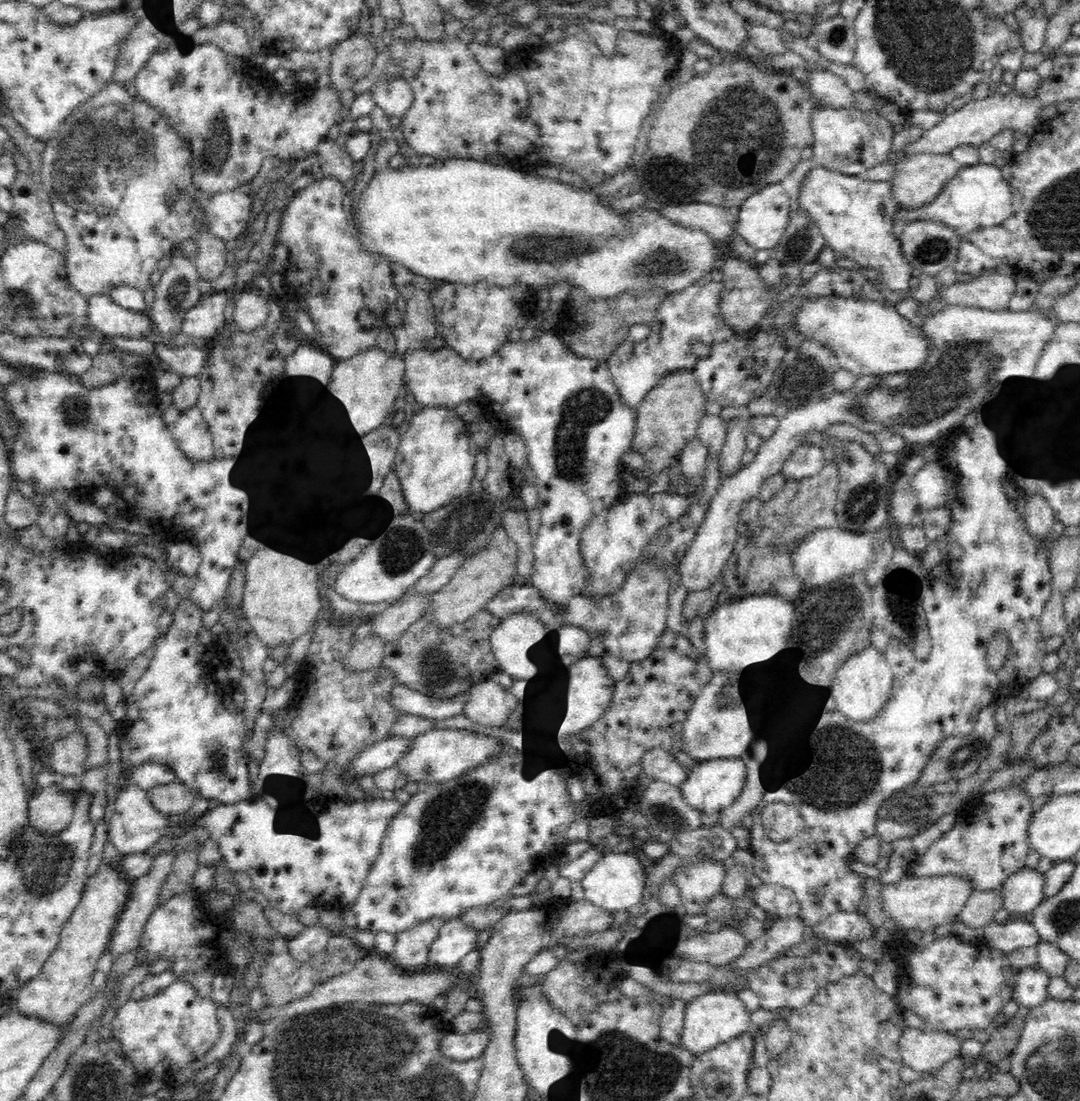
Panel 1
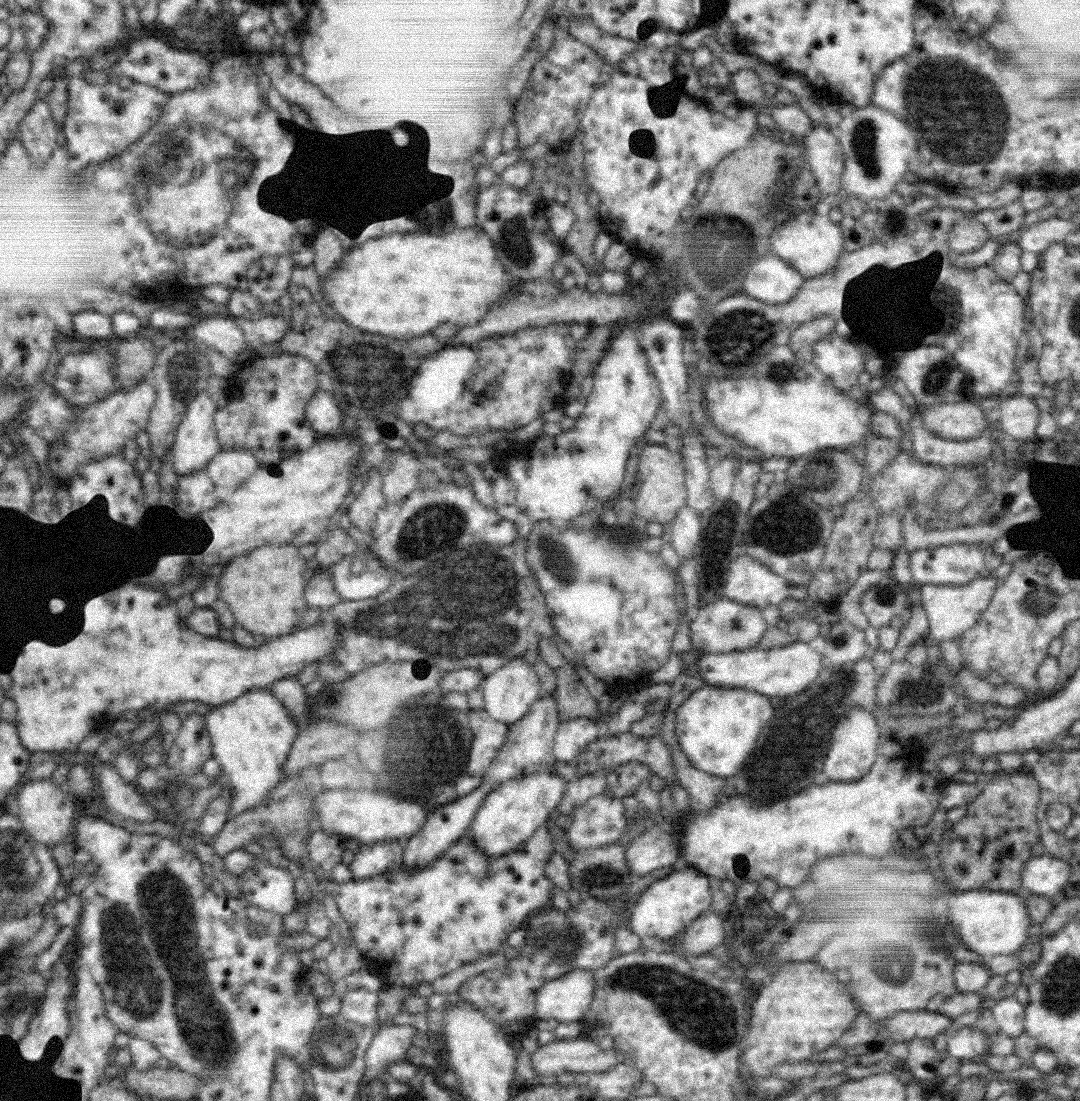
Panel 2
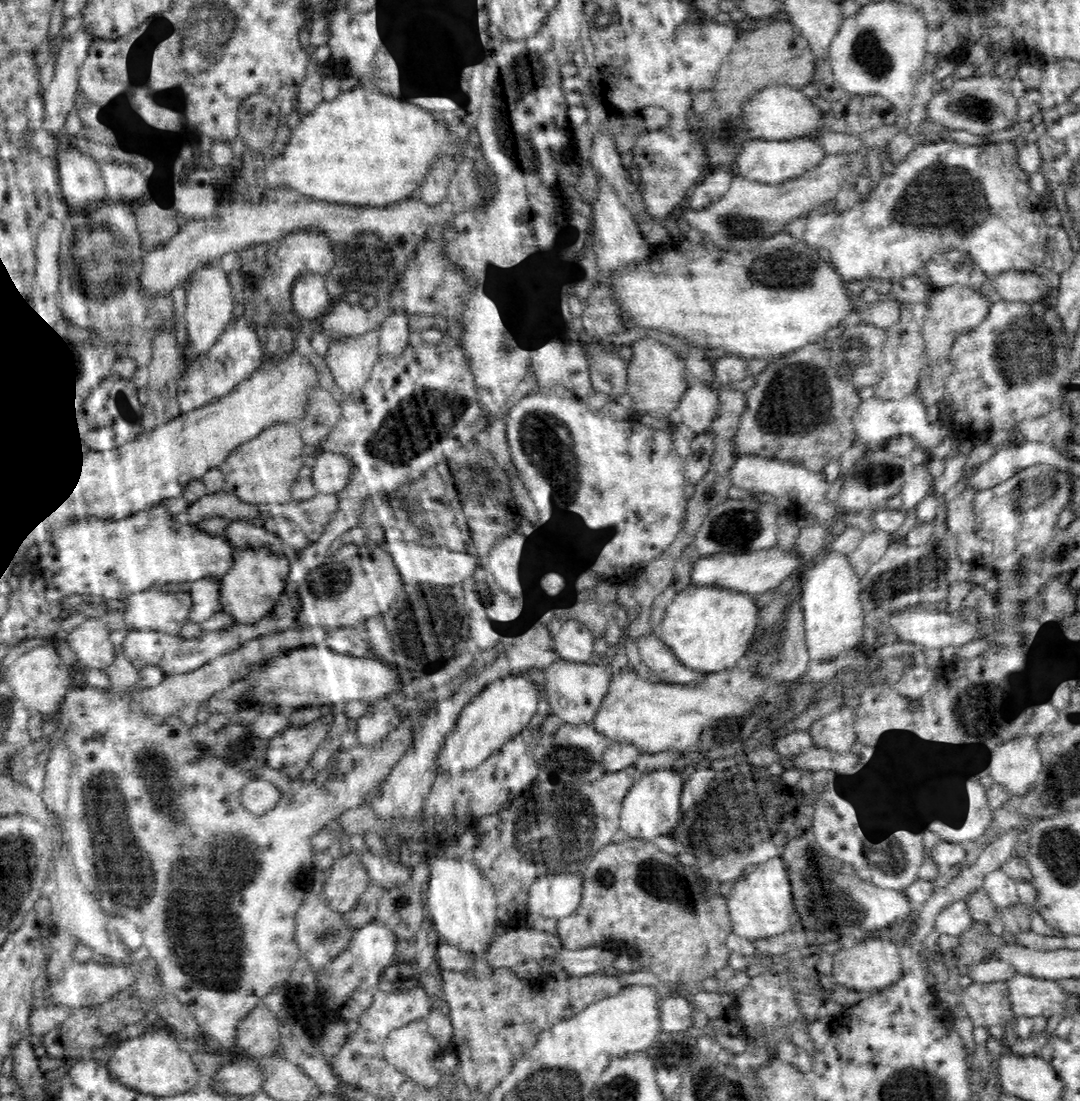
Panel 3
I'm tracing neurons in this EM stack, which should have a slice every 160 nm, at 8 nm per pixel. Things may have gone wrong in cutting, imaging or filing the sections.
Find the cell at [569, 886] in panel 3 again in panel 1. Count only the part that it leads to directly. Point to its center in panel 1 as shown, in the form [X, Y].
[615, 884]

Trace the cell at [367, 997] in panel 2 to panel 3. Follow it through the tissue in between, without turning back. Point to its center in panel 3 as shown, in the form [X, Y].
[344, 882]

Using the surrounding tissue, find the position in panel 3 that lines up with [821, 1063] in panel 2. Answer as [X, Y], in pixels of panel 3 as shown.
[823, 944]

